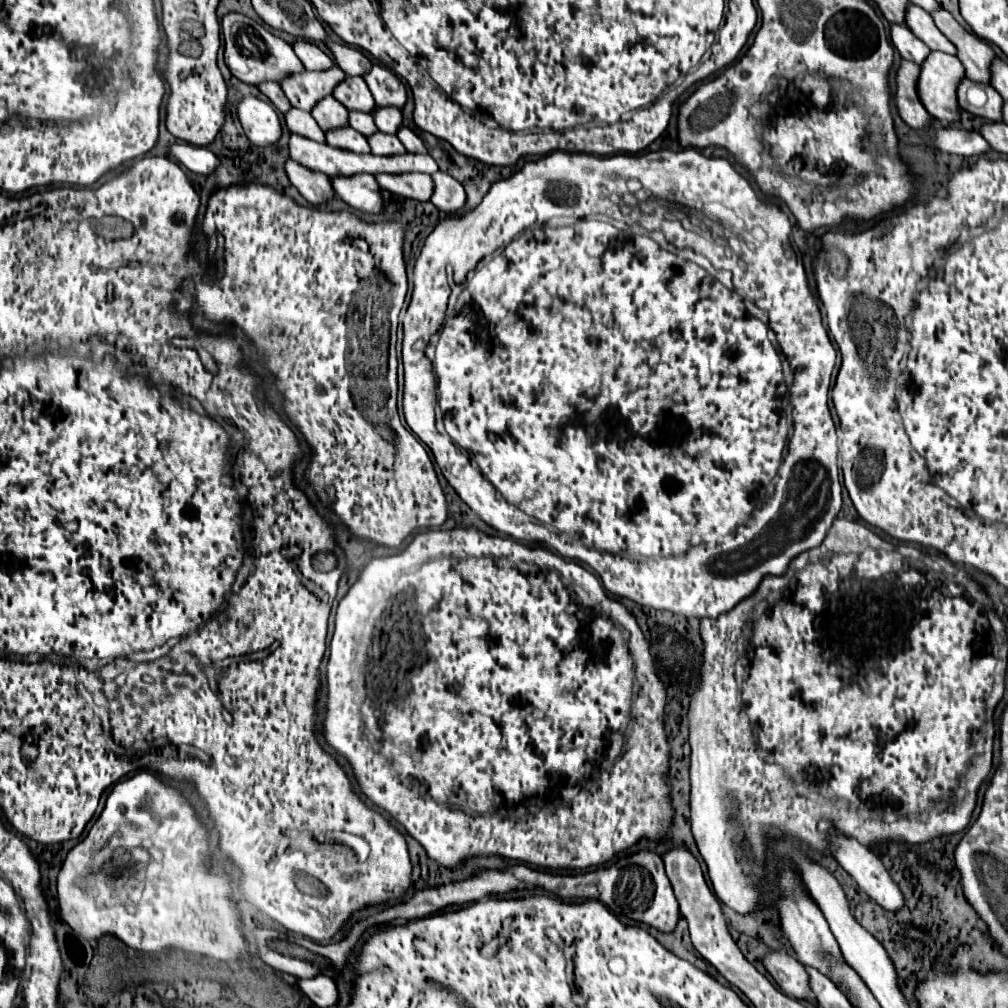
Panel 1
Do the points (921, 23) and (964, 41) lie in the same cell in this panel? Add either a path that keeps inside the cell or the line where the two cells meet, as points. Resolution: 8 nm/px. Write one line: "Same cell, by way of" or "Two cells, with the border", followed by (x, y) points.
Two cells, with the border (930, 13), (933, 22), (935, 22), (935, 26), (937, 26), (937, 28), (939, 28), (939, 30), (955, 45), (956, 55)

